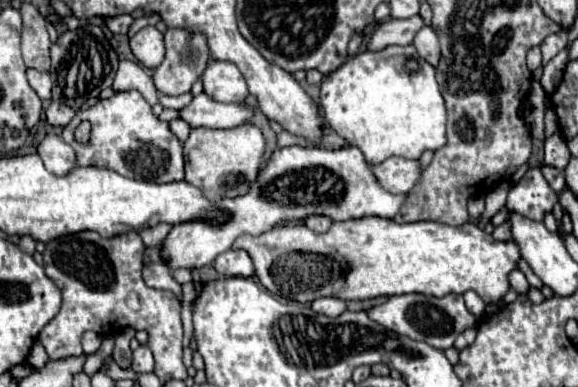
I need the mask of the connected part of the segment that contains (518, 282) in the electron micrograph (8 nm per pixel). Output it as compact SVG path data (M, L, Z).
M512 270L512 274L508 274L508 282L518 294L526 294L528 292L528 280L520 270Z

